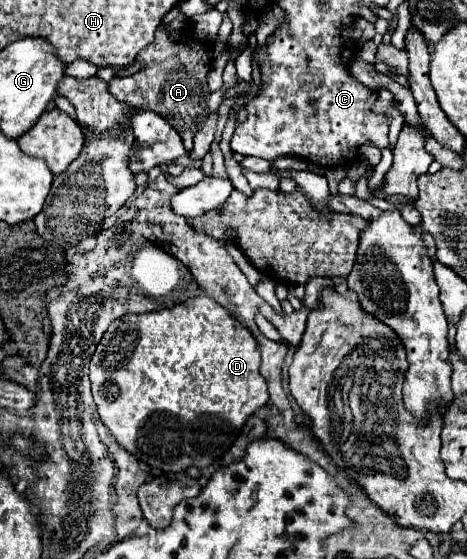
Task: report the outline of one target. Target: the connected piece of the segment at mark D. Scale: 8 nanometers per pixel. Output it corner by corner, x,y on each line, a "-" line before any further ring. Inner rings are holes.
189,298
183,304
177,304
173,308
165,308
165,310
157,310
157,312
147,312
147,314
127,314
119,320
115,320
107,332
103,334
101,342
97,344
97,350
91,358
91,366
89,366
89,380
91,380
91,392
99,410
99,418
101,422
109,428
109,432
115,436
115,440
127,448
131,454
135,454
137,460
149,464
151,468
159,468
163,472
181,472
189,466
195,468
205,468
209,466
213,460
217,460
219,456
223,456
229,446
235,442
235,438
241,432
241,426
245,424
247,416
259,412
267,402
269,402
269,392
267,392
267,384
265,378
259,374
259,344
255,342
253,334
241,326
235,318
231,318
227,314
225,308
221,308
213,298

